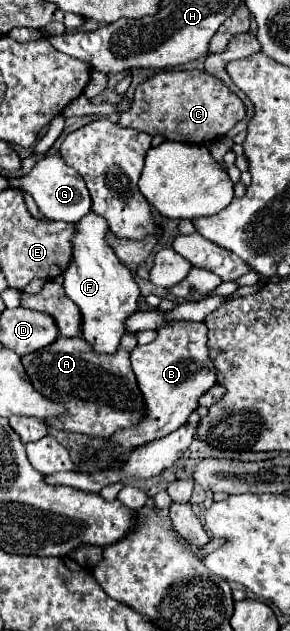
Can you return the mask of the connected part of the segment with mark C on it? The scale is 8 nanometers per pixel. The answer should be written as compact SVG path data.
M166 70L142 82L130 108L118 114L120 128L132 128L150 136L164 136L170 142L208 144L224 136L238 120L244 118L244 104L218 78L198 70Z

